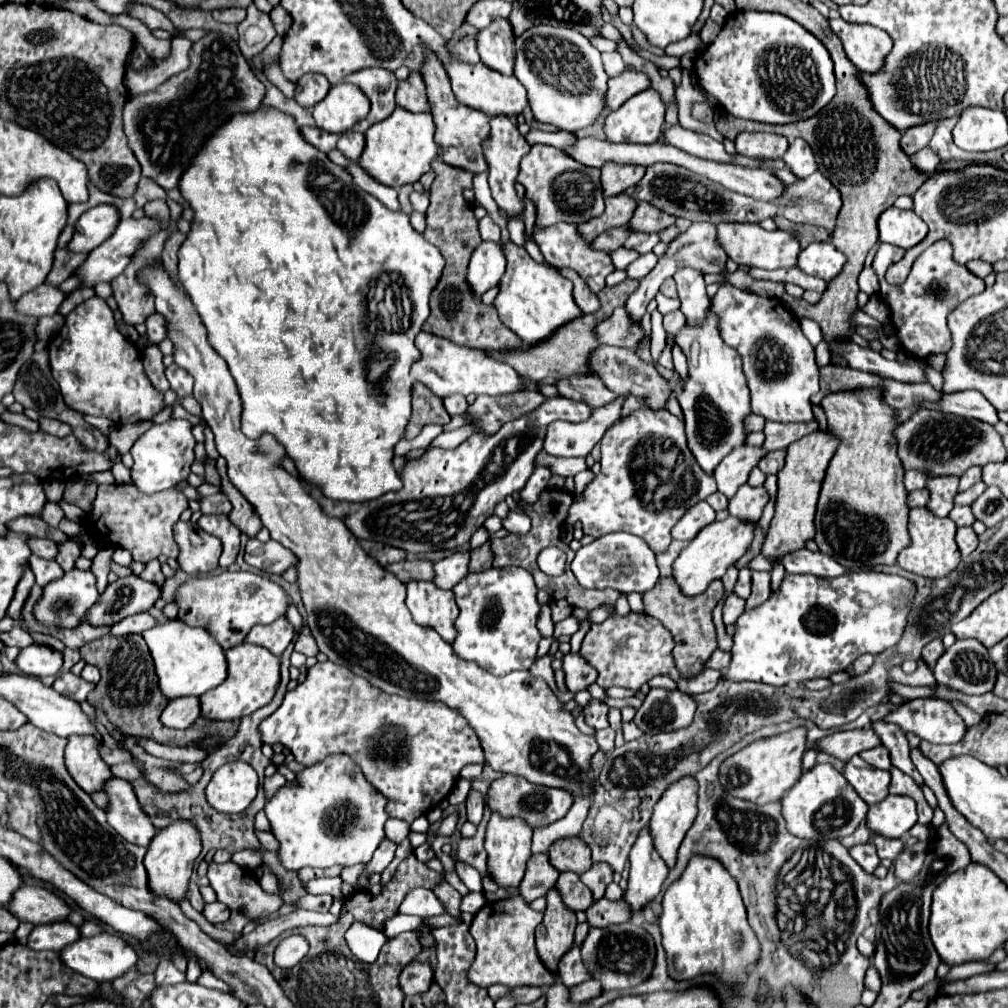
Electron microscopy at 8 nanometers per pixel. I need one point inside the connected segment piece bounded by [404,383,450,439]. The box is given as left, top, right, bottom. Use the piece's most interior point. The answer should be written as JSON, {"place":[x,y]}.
{"place":[426,408]}

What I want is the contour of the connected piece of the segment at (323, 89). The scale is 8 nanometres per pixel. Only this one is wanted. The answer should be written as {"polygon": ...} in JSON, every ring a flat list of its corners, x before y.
{"polygon":[[304,75,298,83,296,83,296,95,294,99,306,107,312,109,316,103,320,103,330,91,330,83,324,75]]}

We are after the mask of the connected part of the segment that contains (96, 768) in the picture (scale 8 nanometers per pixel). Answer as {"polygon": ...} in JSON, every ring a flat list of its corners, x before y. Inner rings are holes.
{"polygon":[[70,735,66,737,66,769,72,779,86,791,100,791,104,785,104,761,100,757,98,737,94,735]]}

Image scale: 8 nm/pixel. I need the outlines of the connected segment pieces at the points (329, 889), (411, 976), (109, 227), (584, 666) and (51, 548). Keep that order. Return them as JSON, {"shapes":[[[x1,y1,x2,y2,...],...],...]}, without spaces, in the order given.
{"shapes":[[[336,877,336,879,314,879,314,881,308,881,306,883,306,889,308,893,330,893,330,895,336,895,336,897,342,897,342,879]],[[408,963,402,971,400,971,400,989,406,997,410,995,424,995,430,985,432,985,434,973,432,967,428,963]],[[98,205,80,215,74,227,74,235,68,241,72,253,90,253,104,239,108,239,120,221,118,209,112,205]],[[580,653,564,655,564,673,566,673,566,687,570,693,586,689,598,677,596,669,588,665,588,661,584,661]],[[32,537,32,539,28,541,28,545,30,545,30,549,32,549,32,553,34,553,36,557,54,561,56,555,58,555,58,543,54,543,54,541,50,541,50,539,34,539,34,537]]]}

